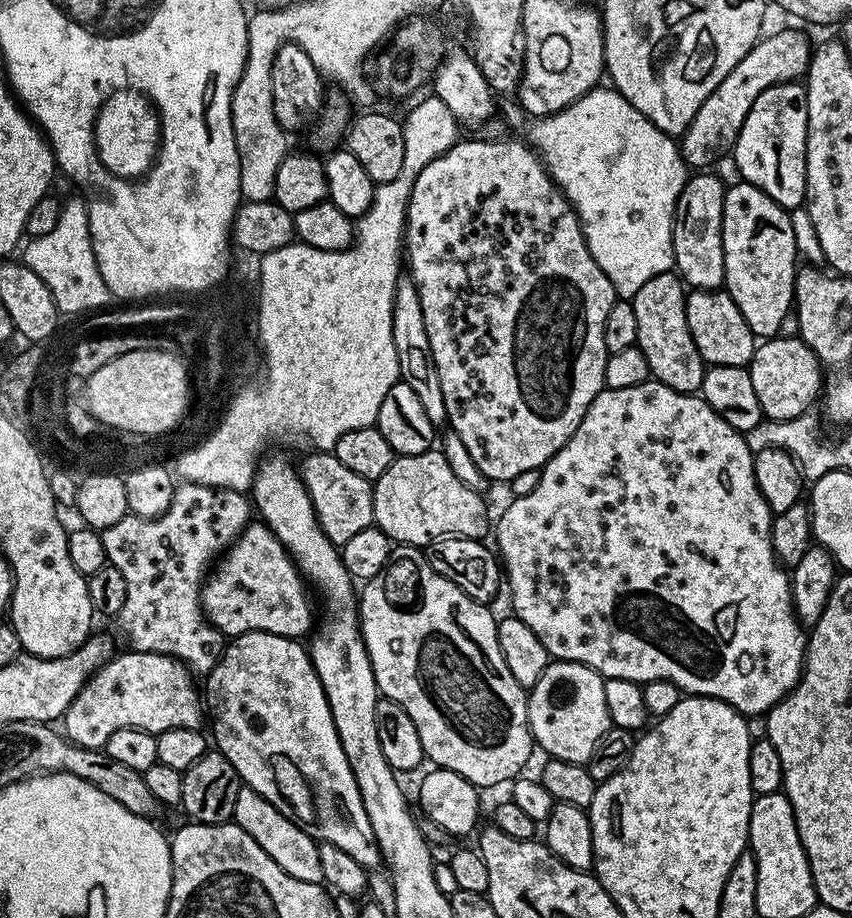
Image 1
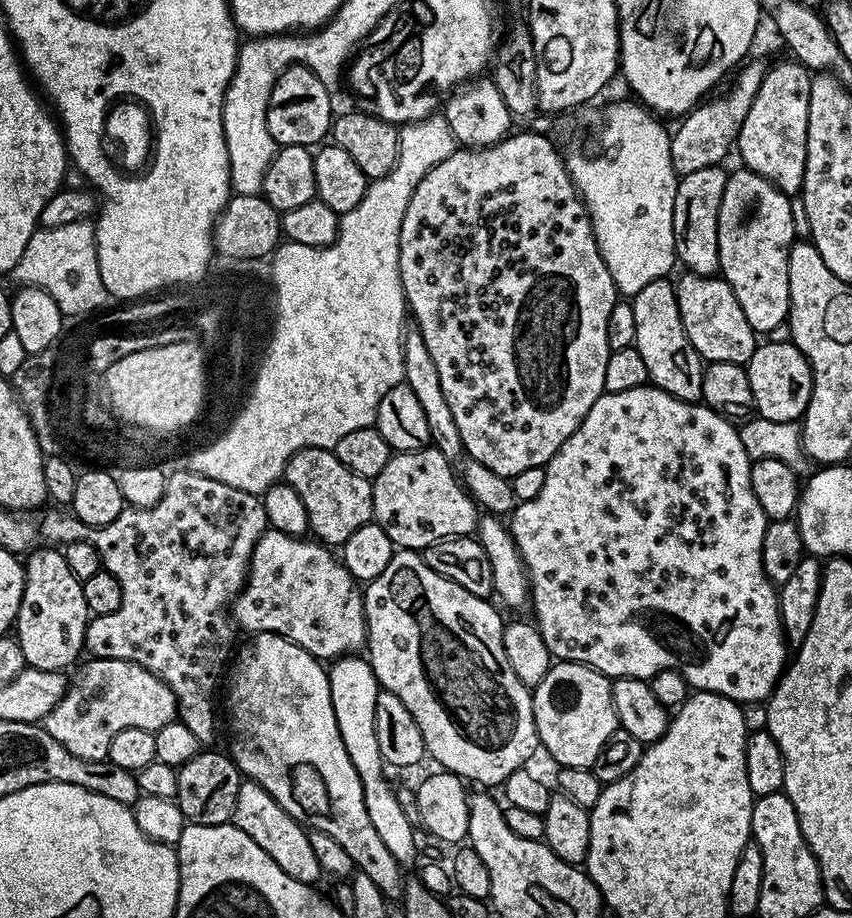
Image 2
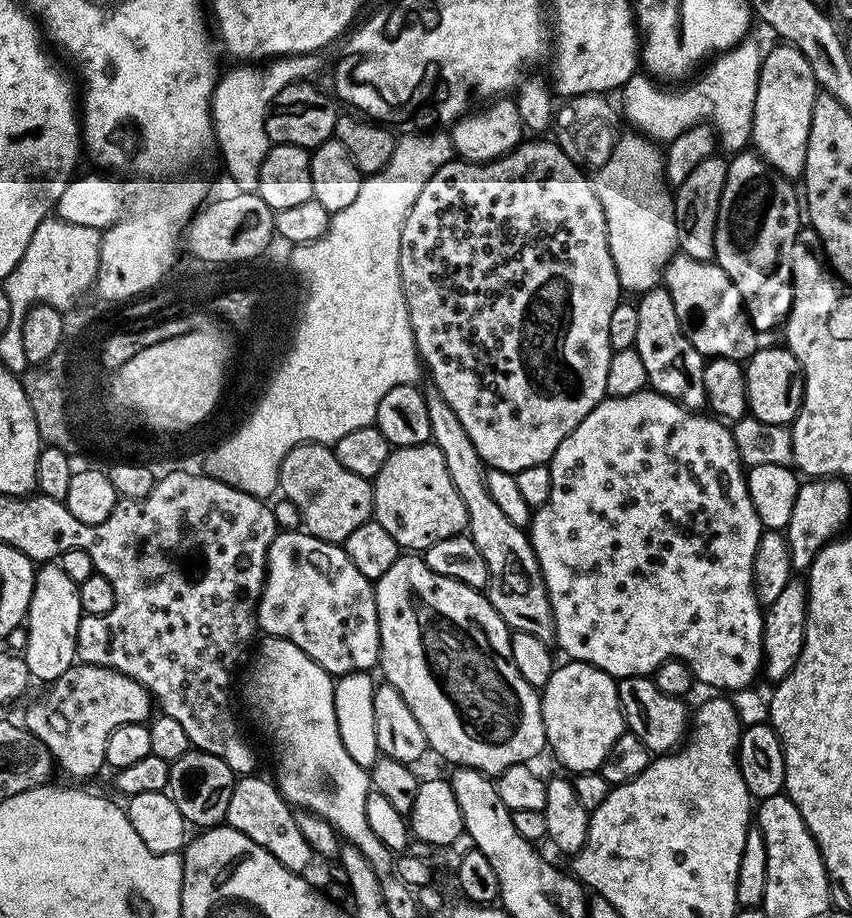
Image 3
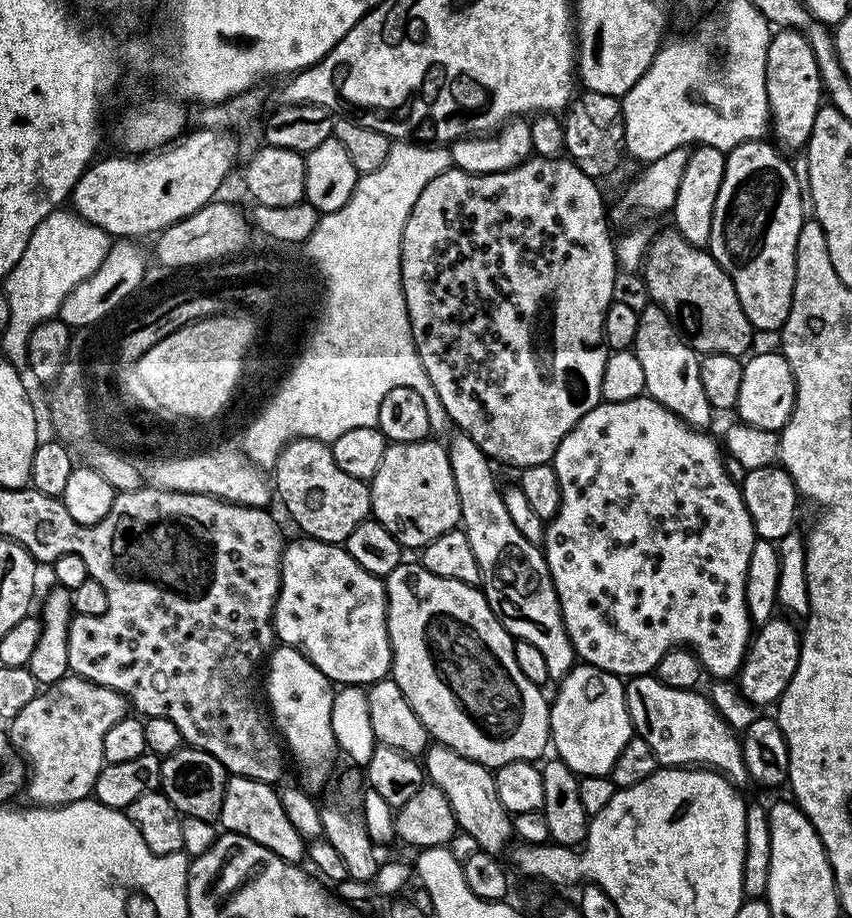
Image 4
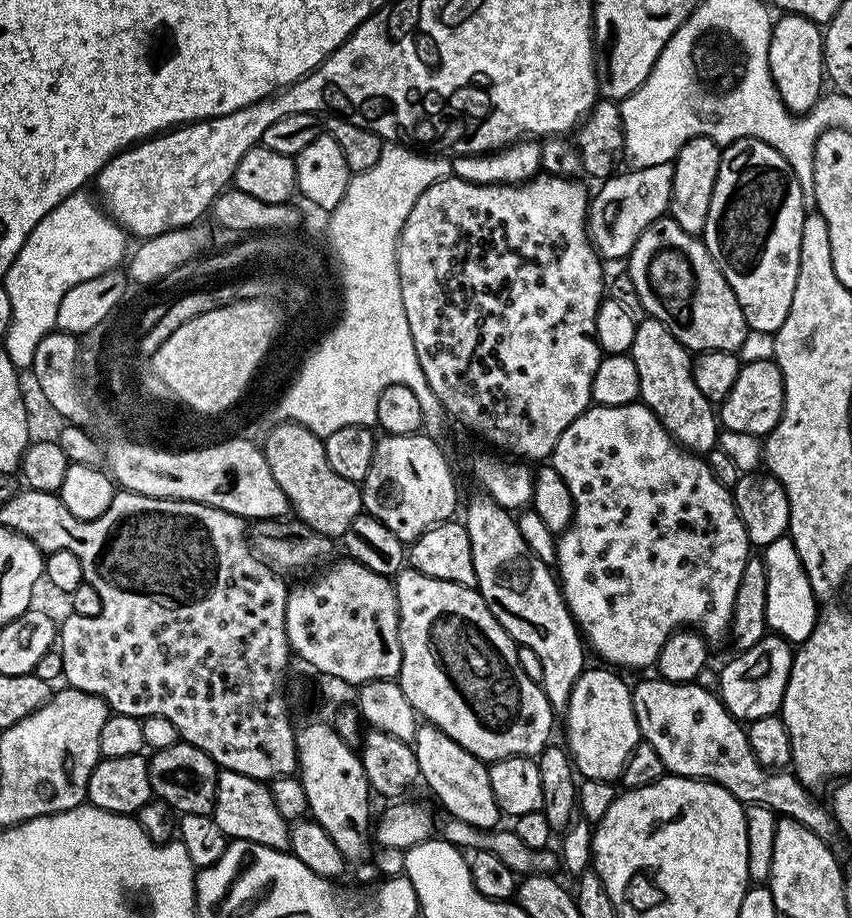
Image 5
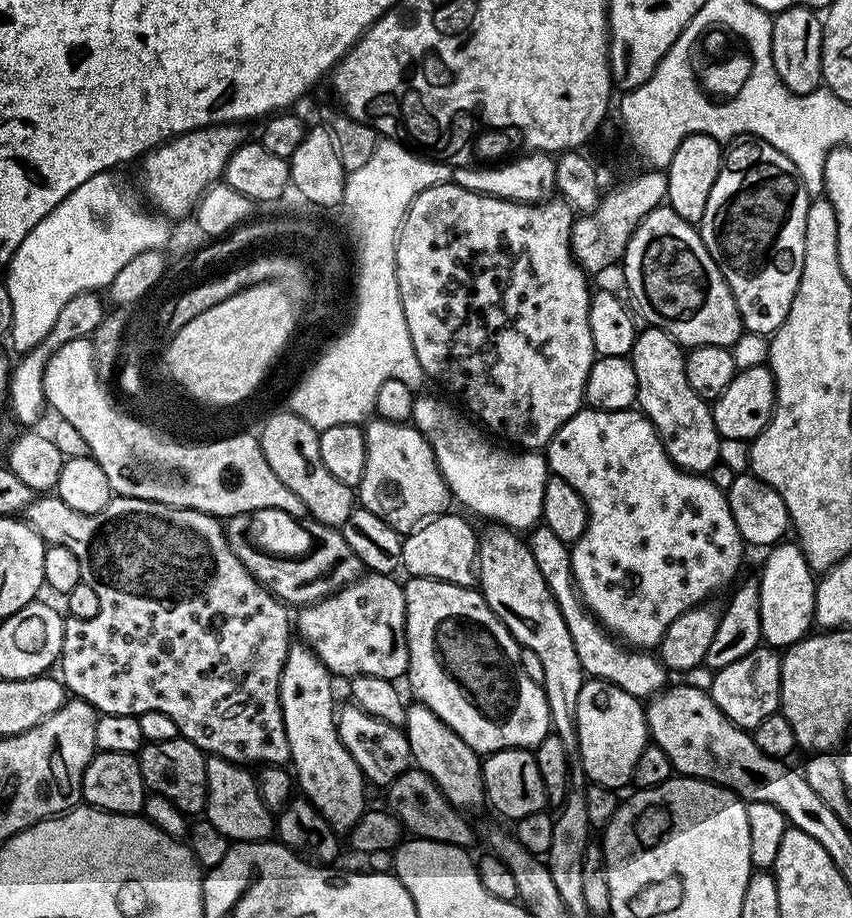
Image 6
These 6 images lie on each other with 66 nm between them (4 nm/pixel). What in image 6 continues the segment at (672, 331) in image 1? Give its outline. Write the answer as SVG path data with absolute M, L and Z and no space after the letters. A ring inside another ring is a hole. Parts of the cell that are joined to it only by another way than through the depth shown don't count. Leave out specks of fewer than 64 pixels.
M648 326L637 331L630 353L634 374L638 378L636 404L654 426L666 454L681 470L708 474L712 467L721 463L719 444L722 438L714 426L711 403L694 394L686 379L685 355L679 342L662 329Z

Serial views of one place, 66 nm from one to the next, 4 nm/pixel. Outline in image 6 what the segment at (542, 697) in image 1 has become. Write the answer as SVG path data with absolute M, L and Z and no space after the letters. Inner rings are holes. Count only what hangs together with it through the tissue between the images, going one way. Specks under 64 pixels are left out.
M585 679L576 711L578 746L585 777L593 784L623 790L632 784L634 765L650 742L646 708L637 697L605 680Z

